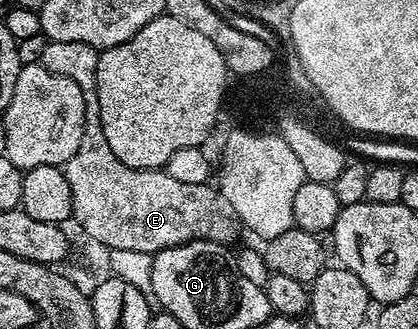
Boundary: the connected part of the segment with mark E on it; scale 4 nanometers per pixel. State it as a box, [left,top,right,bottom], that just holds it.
[41,40,241,256]

